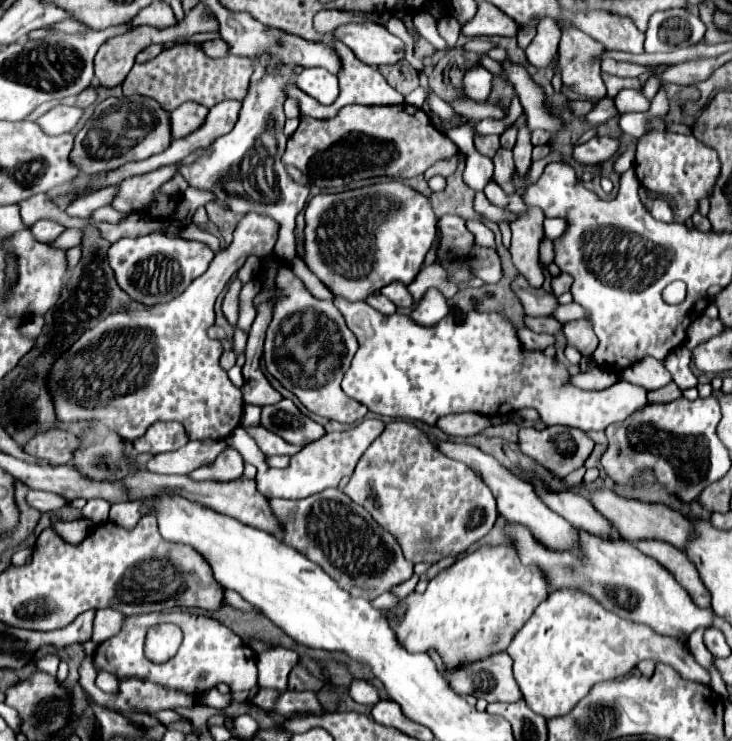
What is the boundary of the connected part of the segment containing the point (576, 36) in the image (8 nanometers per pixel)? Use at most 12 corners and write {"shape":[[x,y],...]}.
{"shape":[[575,27],[563,29],[563,85],[589,99],[607,91],[597,61],[603,51]]}

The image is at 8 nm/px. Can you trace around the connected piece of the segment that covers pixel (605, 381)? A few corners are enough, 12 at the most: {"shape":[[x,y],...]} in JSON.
{"shape":[[599,367],[573,375],[571,385],[581,389],[603,389],[617,375]]}

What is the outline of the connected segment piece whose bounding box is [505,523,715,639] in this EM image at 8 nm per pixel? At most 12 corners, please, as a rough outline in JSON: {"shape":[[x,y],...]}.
{"shape":[[507,523],[523,563],[553,589],[593,595],[659,635],[713,627],[653,557],[581,531],[581,553],[549,551]]}

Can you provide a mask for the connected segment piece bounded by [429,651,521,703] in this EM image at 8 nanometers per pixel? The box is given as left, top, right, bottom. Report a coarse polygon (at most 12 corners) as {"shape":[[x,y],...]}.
{"shape":[[505,651],[449,671],[429,655],[459,695],[519,701],[521,691]]}

